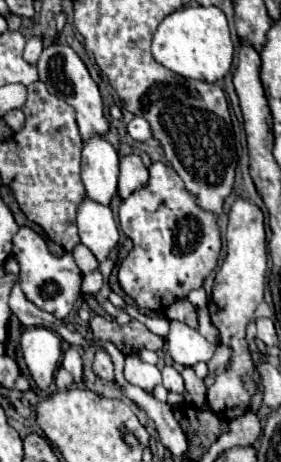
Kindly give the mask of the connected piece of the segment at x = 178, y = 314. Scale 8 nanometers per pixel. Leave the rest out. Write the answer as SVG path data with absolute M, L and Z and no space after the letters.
M178 299L176 303L172 303L168 309L166 309L166 317L172 321L184 321L186 325L190 327L198 327L198 321L196 321L196 307L188 301L188 299Z

